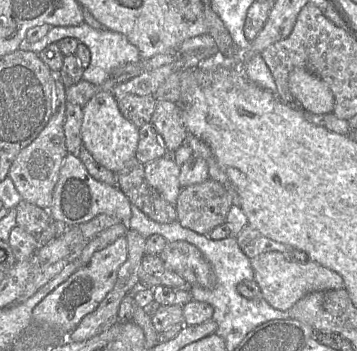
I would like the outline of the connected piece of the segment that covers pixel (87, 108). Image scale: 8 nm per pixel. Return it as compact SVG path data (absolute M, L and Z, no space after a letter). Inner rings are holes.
M100 91L82 107L83 121L81 139L83 146L103 167L113 173L120 171L126 162L136 157L139 128L127 120L120 112L115 96Z

